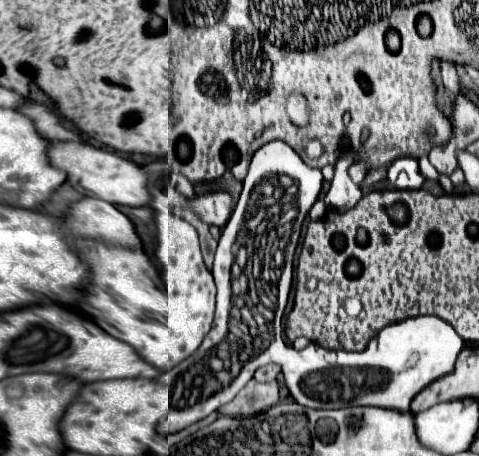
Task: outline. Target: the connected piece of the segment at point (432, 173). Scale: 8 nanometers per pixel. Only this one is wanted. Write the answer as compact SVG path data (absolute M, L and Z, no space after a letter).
M423 156L418 160L418 162L420 167L420 172L426 179L438 181L439 173L430 163L428 157Z

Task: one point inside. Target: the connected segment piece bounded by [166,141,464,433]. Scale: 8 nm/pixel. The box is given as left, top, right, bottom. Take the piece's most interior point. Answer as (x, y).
(260, 239)

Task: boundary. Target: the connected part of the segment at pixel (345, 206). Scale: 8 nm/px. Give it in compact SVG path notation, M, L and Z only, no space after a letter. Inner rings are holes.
M342 157L336 163L336 173L334 173L334 181L330 185L330 191L324 197L324 203L328 209L336 209L336 211L350 211L362 197L360 187L348 177L346 169L352 163L350 157Z

